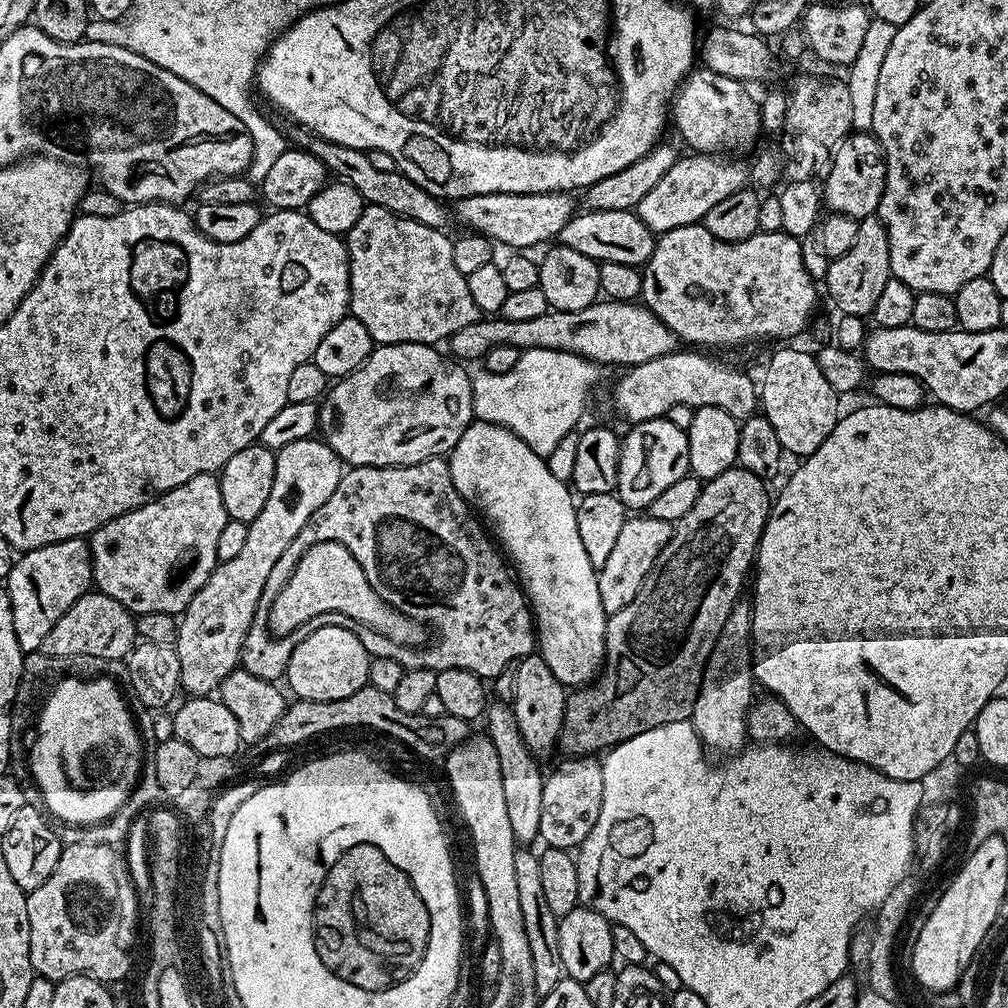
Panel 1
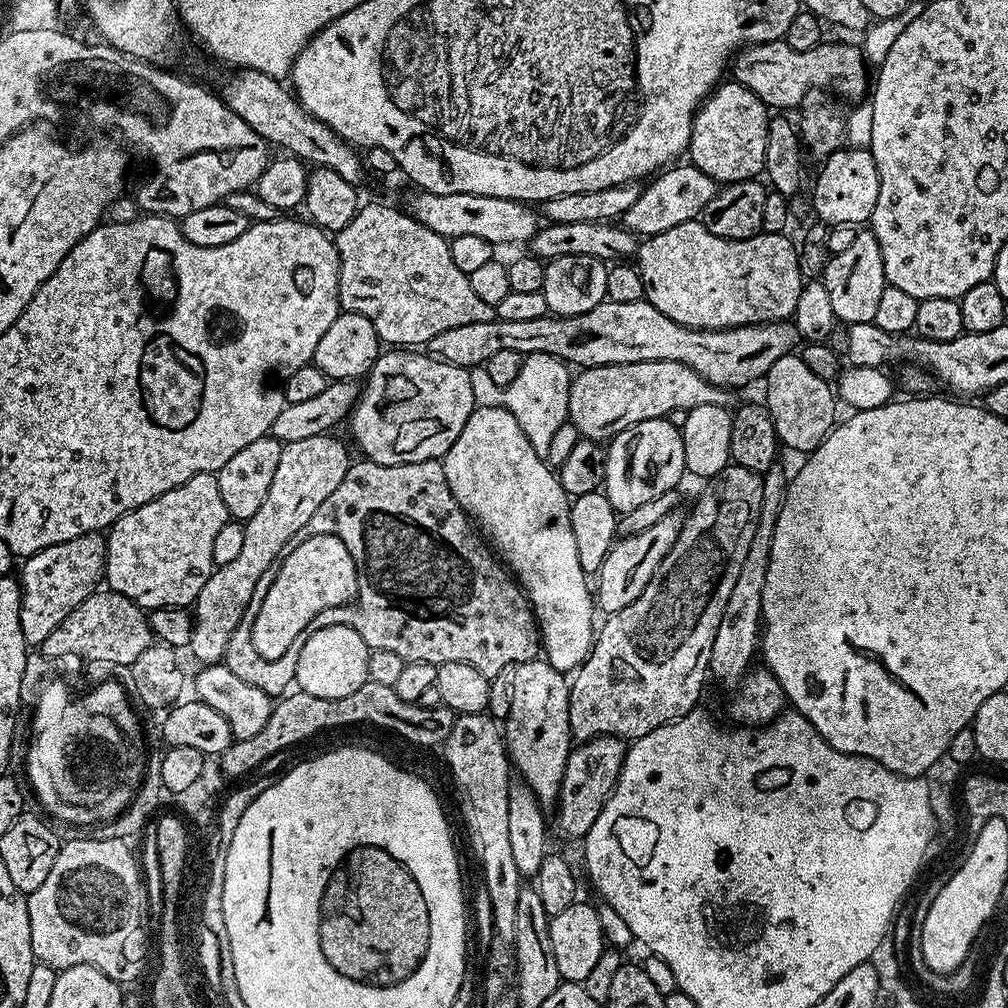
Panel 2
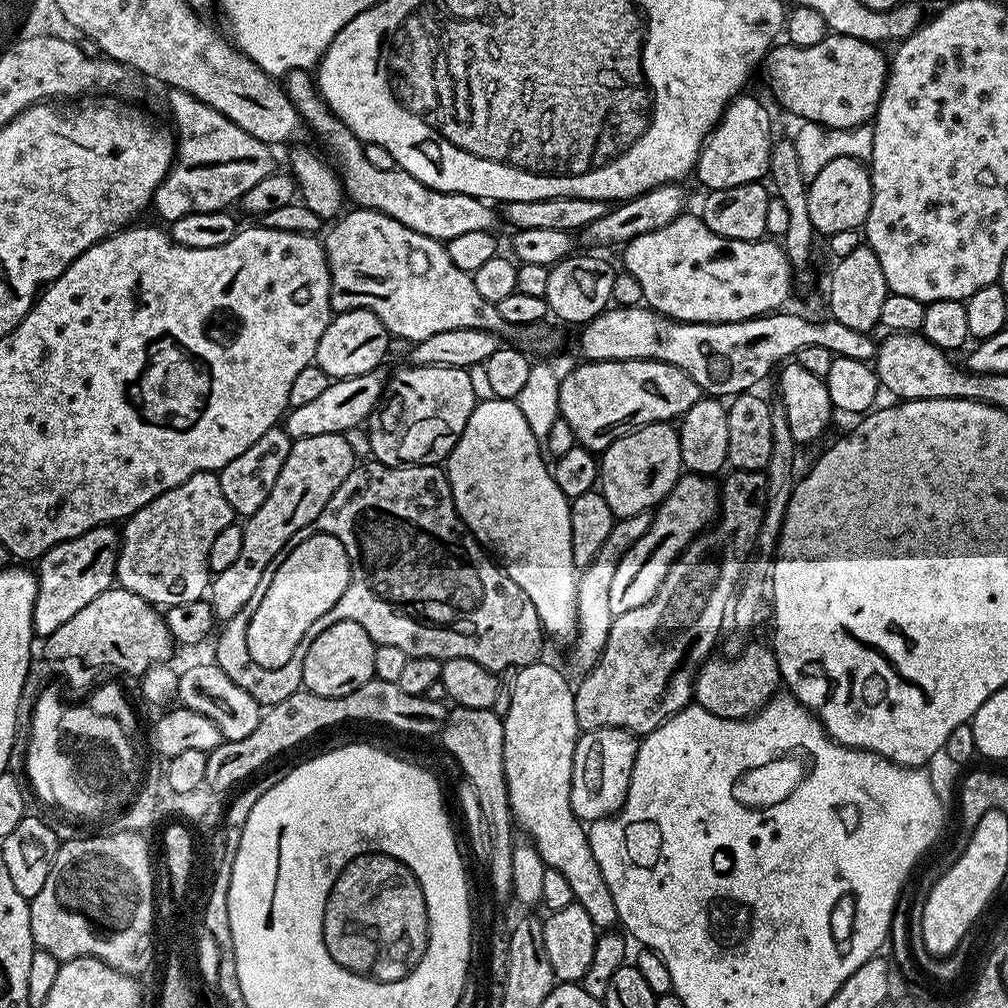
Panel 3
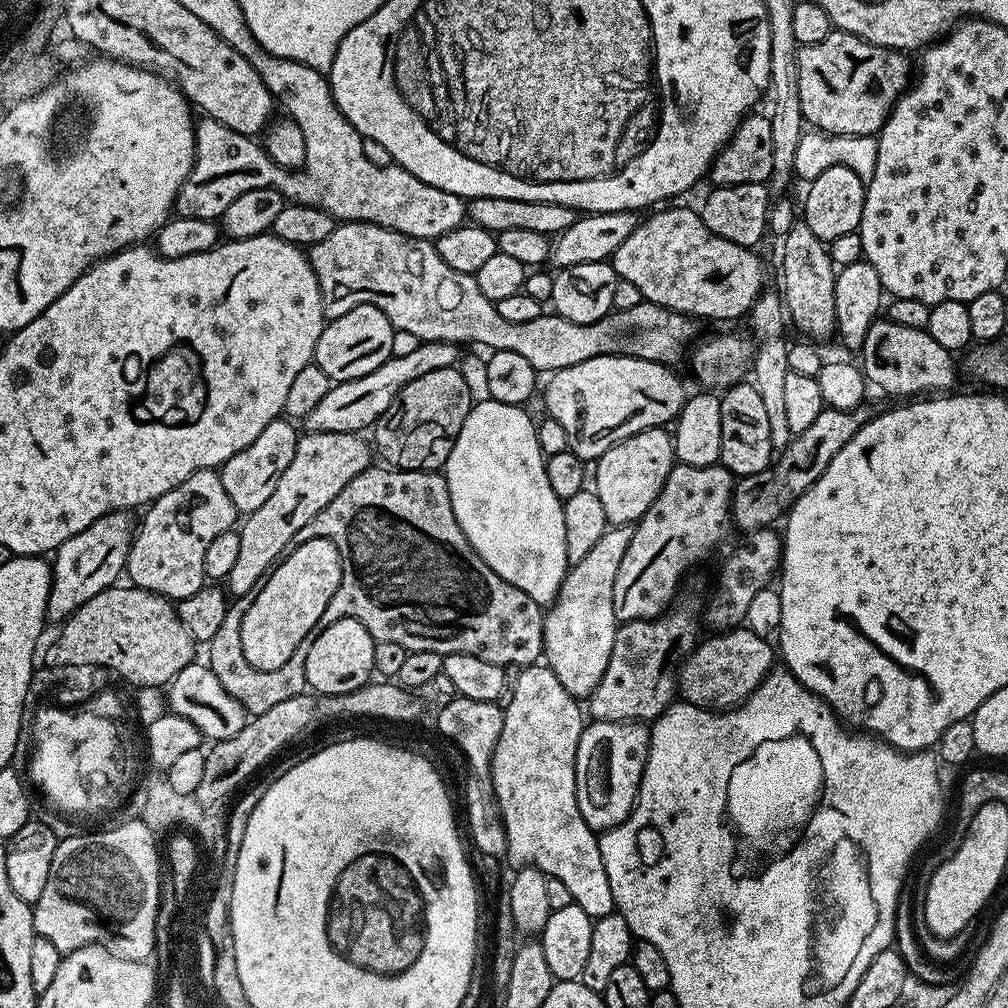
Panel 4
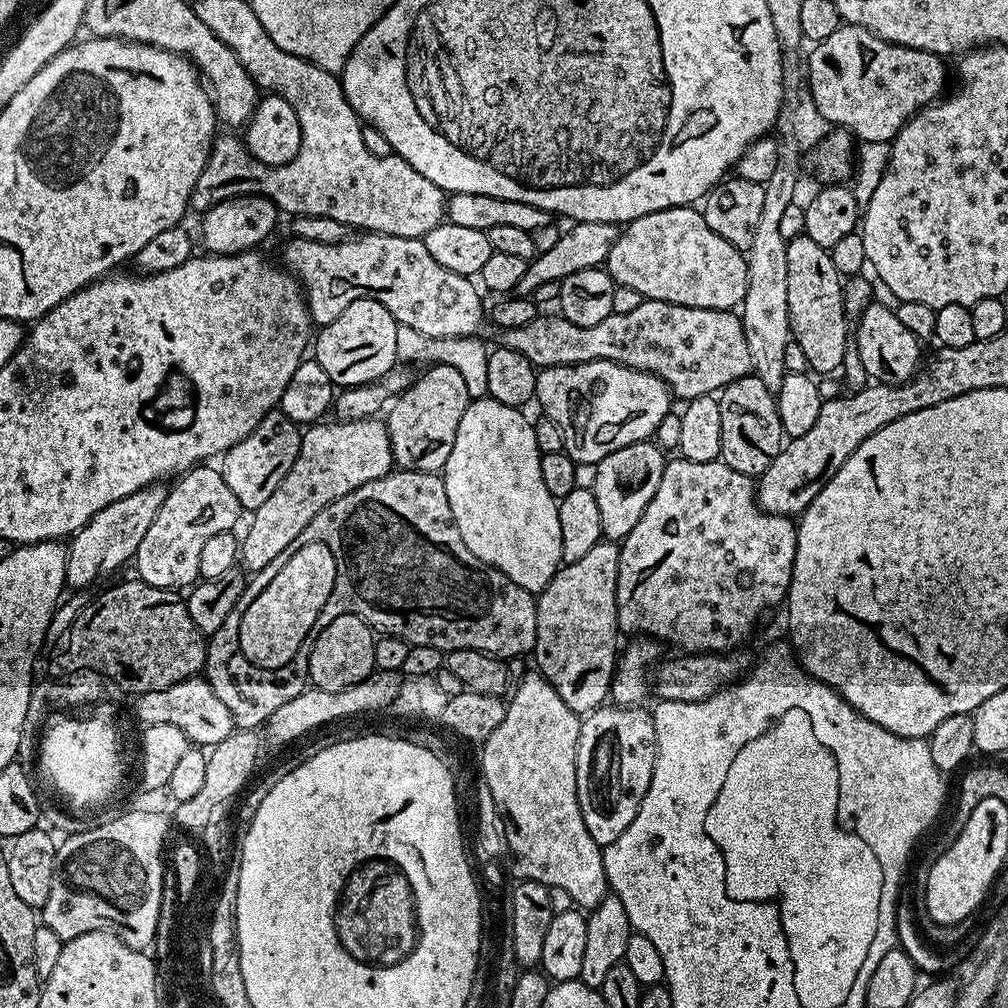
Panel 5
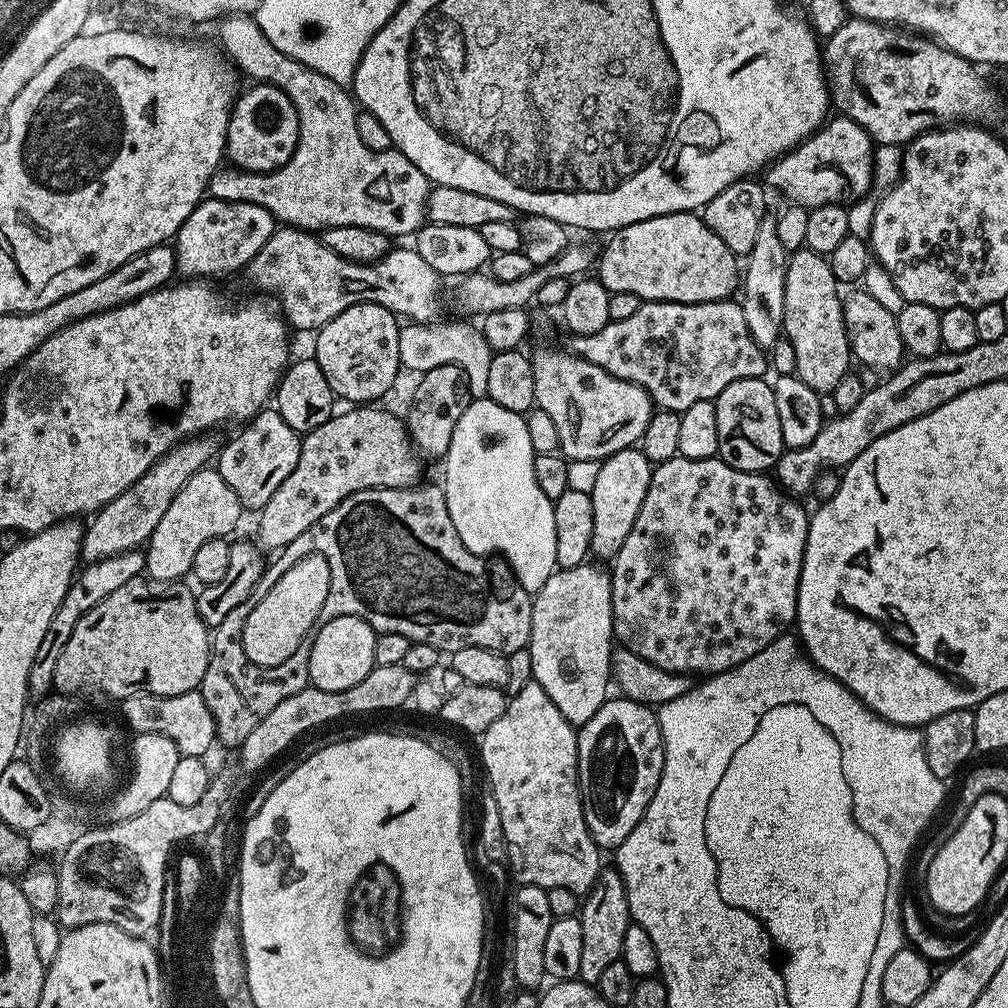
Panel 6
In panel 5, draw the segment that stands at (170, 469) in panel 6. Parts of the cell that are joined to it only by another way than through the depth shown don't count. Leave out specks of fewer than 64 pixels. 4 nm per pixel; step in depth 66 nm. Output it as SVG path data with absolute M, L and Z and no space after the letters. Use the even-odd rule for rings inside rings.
M157 482L130 494L126 498L118 498L118 502L110 502L85 528L79 528L67 545L68 561L66 562L66 584L72 590L88 590L95 580L116 572L124 563L135 557L138 546L142 546L142 538L146 538L146 530L162 510L162 502L166 502L168 488Z

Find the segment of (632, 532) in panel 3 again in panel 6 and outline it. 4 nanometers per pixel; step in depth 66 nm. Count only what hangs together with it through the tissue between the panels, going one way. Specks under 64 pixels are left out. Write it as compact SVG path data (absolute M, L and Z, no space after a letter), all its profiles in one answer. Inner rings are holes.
M585 562L585 563L583 563L583 564L579 564L579 565L578 565L578 566L574 566L574 567L573 567L573 568L557 568L557 569L556 569L556 571L554 571L554 572L552 572L552 573L551 573L551 574L550 574L550 578L546 578L546 586L542 586L542 590L541 590L541 591L540 591L540 592L537 592L537 593L535 593L535 595L533 595L533 598L532 598L532 633L531 633L531 634L530 634L530 642L529 642L529 643L528 643L528 646L527 646L527 649L528 649L528 653L529 653L529 654L530 654L530 662L531 662L531 663L532 663L532 679L533 679L533 681L534 681L534 683L535 683L535 684L537 684L537 685L538 685L538 686L542 686L542 690L546 690L546 694L550 694L550 702L554 702L554 706L558 706L558 710L559 710L559 711L560 711L560 713L561 713L561 714L562 714L562 718L566 718L566 719L567 719L567 720L568 720L568 721L569 721L569 722L570 722L570 723L571 723L571 724L572 724L572 725L574 725L574 726L583 726L583 725L584 725L584 724L585 724L585 723L586 723L586 722L590 722L590 718L594 718L594 714L598 714L598 710L599 710L599 709L600 709L600 708L601 708L601 707L602 707L602 705L604 705L604 702L605 702L605 700L607 700L607 699L609 699L609 696L610 696L610 692L608 692L608 684L609 684L609 688L610 688L610 681L611 681L611 680L612 680L612 649L613 649L613 647L614 647L614 633L613 633L613 630L612 630L612 577L611 577L611 575L610 575L610 572L609 572L609 569L608 569L608 568L607 568L607 567L604 567L604 566L601 566L601 565L600 565L600 564L599 564L599 563L596 563L596 562Z

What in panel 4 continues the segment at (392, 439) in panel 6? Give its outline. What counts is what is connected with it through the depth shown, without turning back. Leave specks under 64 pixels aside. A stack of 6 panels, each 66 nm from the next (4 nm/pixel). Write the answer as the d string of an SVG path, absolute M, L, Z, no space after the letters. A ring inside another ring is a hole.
M310 432L297 439L294 459L290 462L290 466L286 466L286 471L278 482L278 490L272 491L270 498L266 498L266 502L262 502L258 510L247 513L243 517L244 525L242 525L243 520L239 525L238 559L234 562L234 570L230 570L226 581L227 591L233 597L245 596L250 586L254 586L258 578L262 578L266 569L284 555L286 546L292 541L294 534L298 534L298 530L302 530L306 522L313 520L330 502L334 502L334 498L338 498L342 490L346 490L346 482L350 482L369 468L374 460L374 452L369 441L367 444L364 438L358 432Z

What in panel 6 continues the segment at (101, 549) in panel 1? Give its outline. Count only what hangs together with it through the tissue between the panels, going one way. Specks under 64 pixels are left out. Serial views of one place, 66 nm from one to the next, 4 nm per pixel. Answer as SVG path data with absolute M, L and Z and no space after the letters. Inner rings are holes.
M212 466L198 470L178 490L174 502L162 514L162 522L154 526L154 534L148 539L146 545L146 572L153 580L165 582L180 582L192 571L194 554L198 549L211 540L231 537L236 523L240 520L242 509L238 502L238 494L226 486L226 478Z

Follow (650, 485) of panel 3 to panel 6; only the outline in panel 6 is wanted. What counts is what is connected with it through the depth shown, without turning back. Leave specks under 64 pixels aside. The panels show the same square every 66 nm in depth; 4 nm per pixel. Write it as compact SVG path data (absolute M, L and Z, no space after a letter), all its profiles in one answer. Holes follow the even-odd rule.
M634 446L616 451L600 464L597 481L590 494L594 502L591 555L597 561L611 562L618 550L622 550L622 542L626 542L626 534L630 534L630 526L634 526L634 518L638 518L638 510L648 493L652 469L651 461Z

